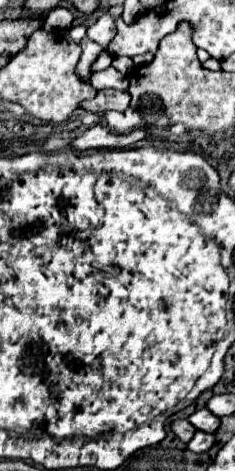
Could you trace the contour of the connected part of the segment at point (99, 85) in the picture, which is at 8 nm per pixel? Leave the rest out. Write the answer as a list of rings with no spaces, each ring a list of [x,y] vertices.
[[[108,67],[104,71],[98,71],[98,73],[92,73],[92,79],[90,83],[100,91],[100,89],[122,89],[126,91],[128,89],[128,79],[118,73],[114,67]]]

